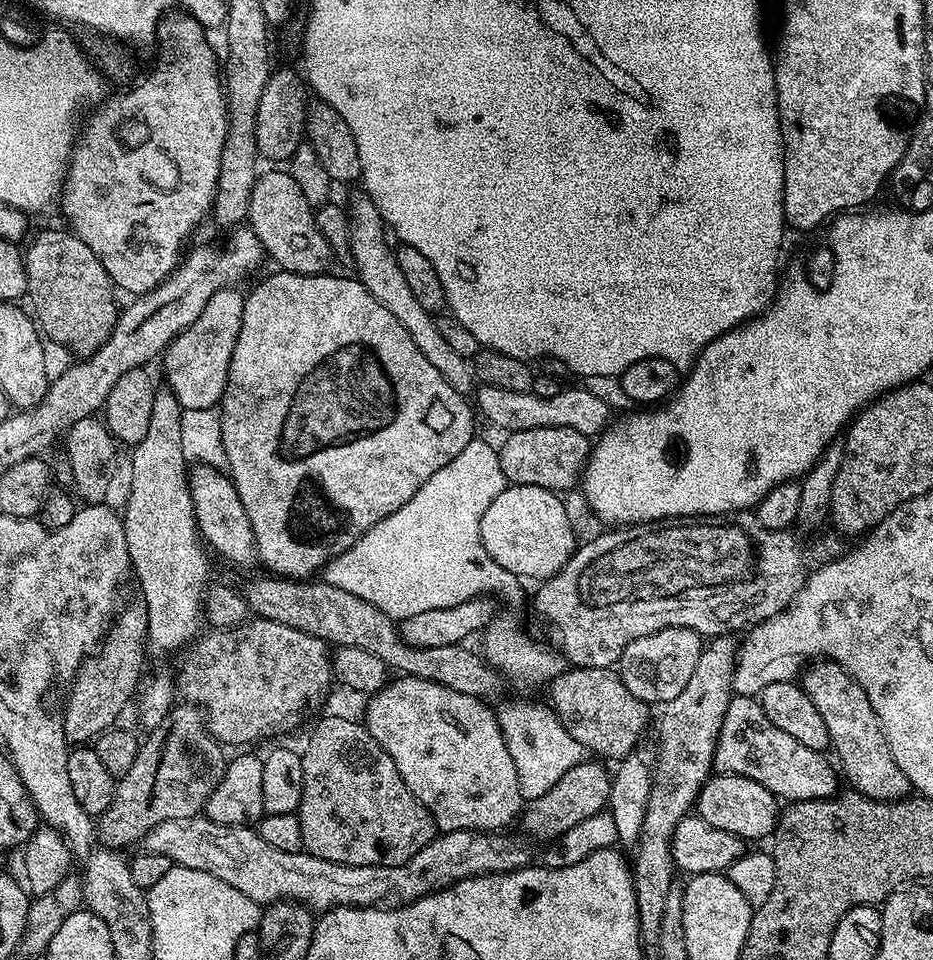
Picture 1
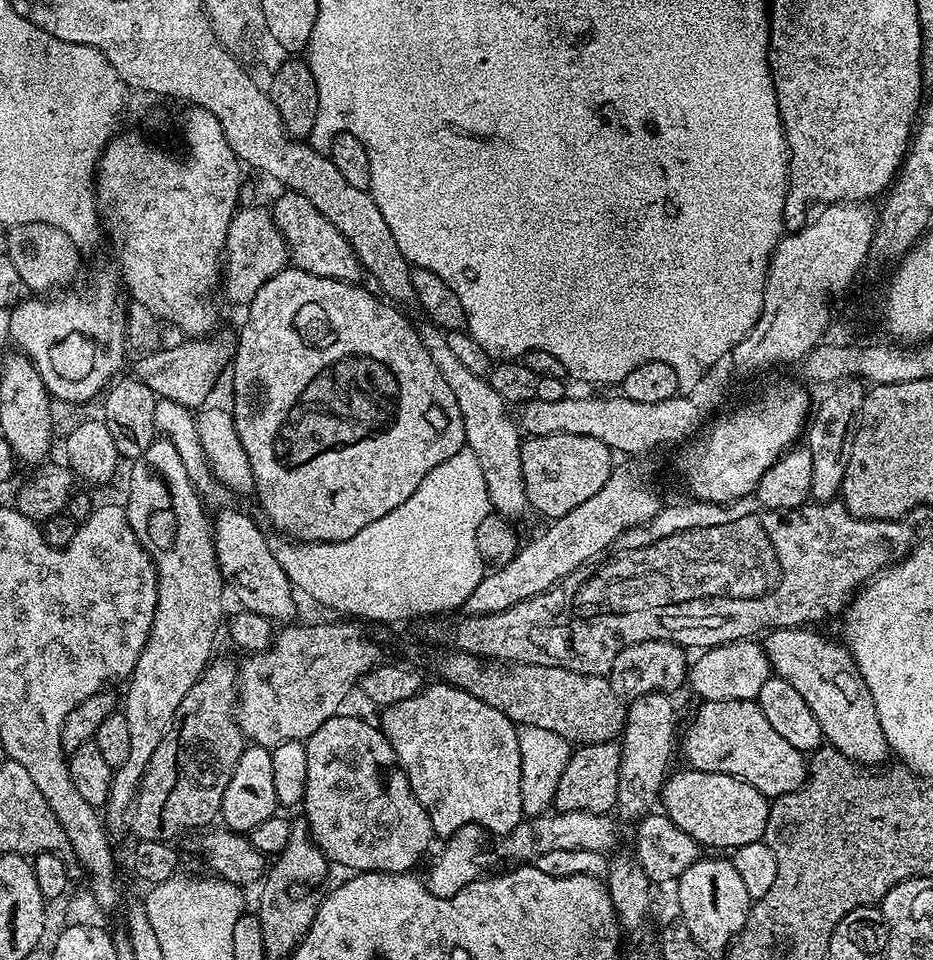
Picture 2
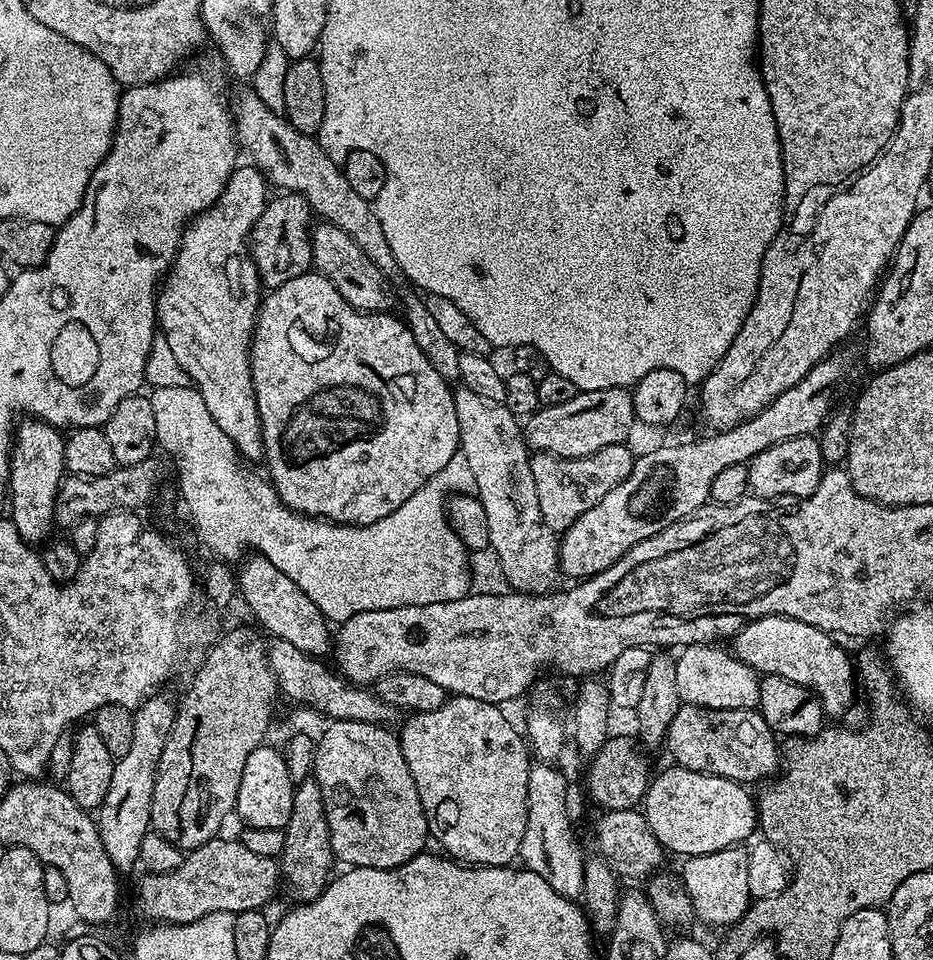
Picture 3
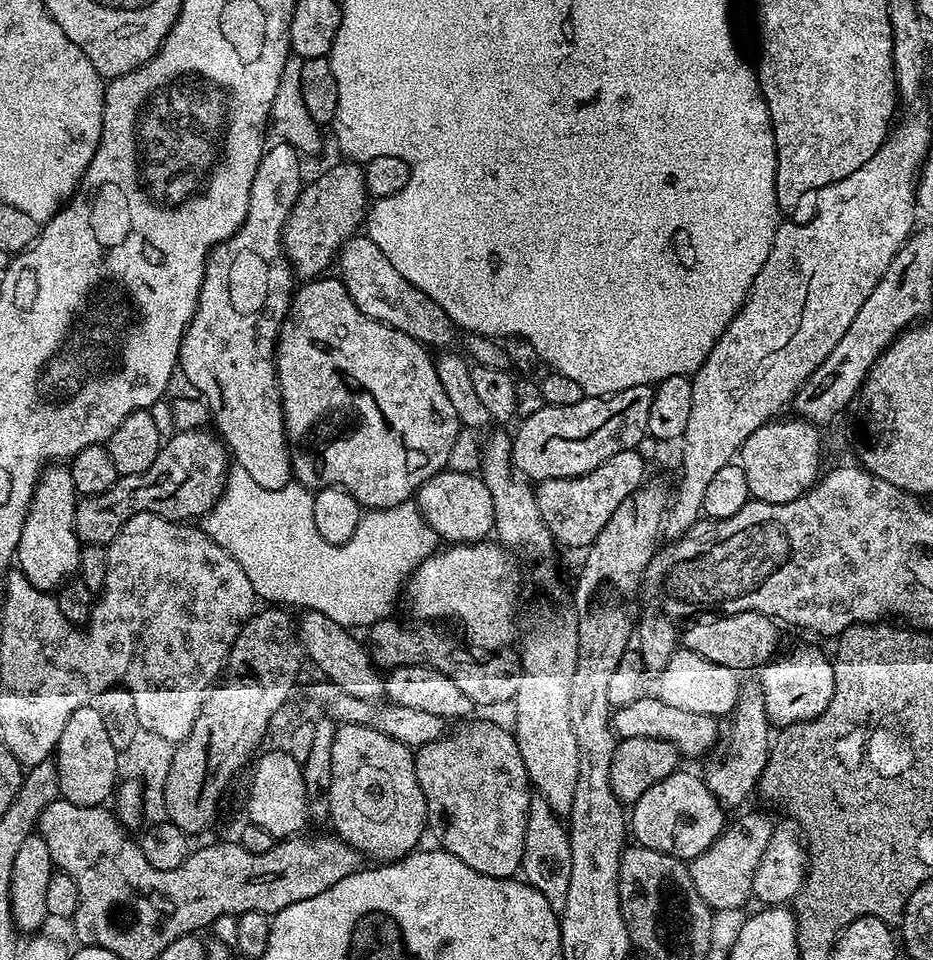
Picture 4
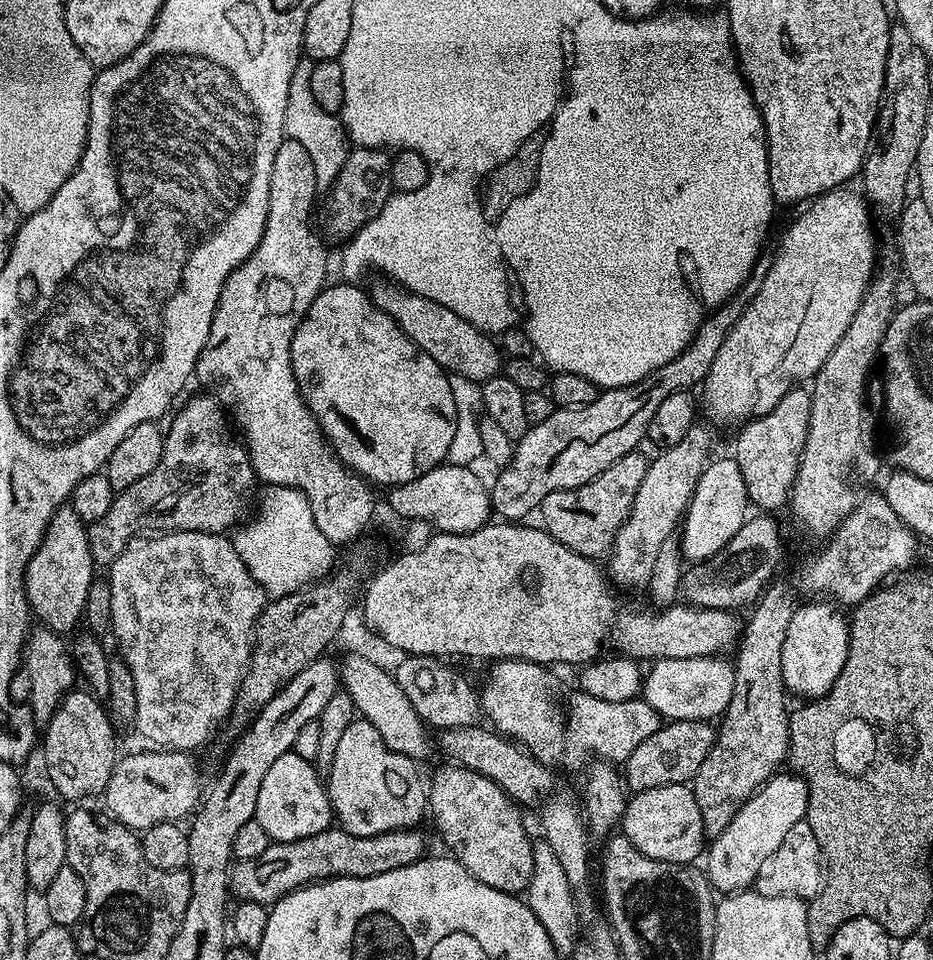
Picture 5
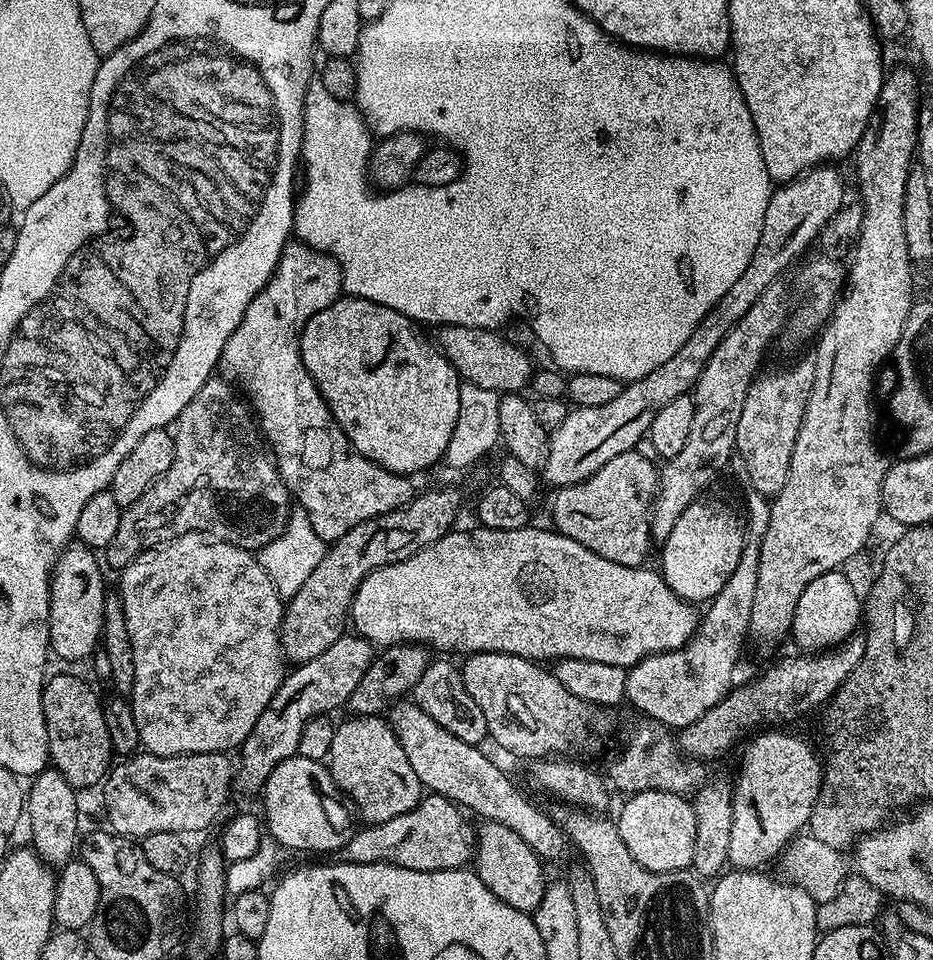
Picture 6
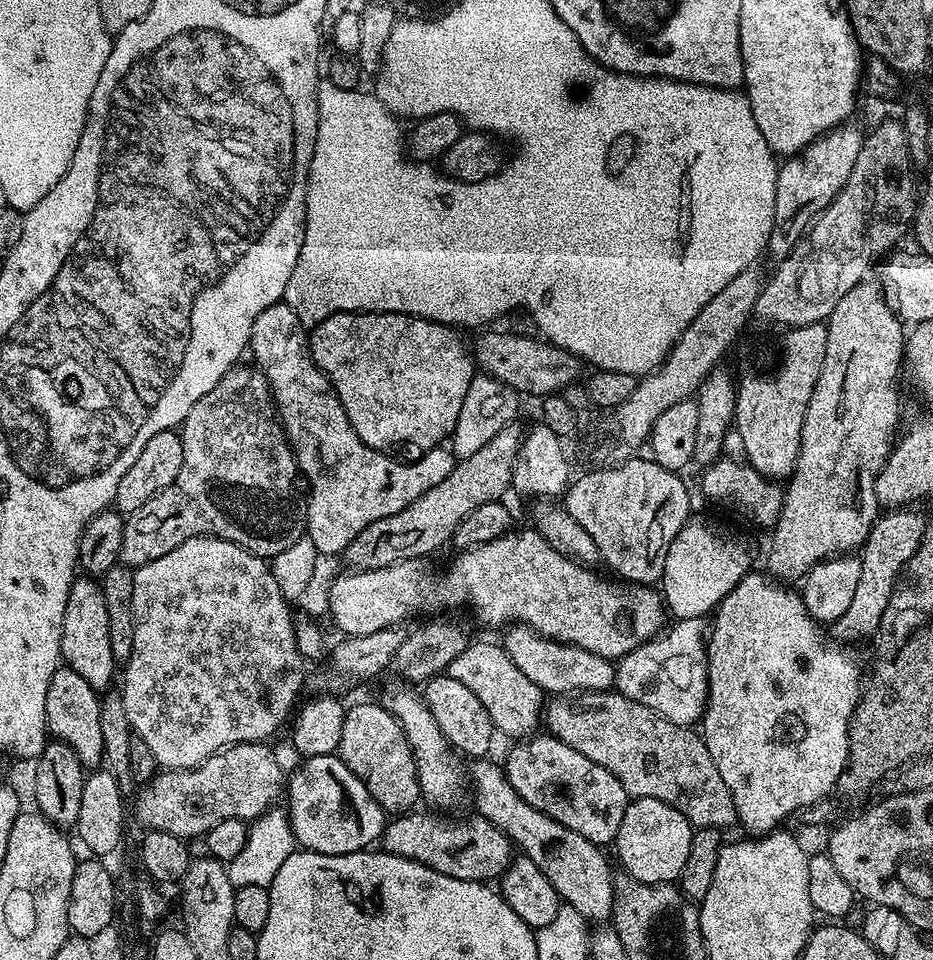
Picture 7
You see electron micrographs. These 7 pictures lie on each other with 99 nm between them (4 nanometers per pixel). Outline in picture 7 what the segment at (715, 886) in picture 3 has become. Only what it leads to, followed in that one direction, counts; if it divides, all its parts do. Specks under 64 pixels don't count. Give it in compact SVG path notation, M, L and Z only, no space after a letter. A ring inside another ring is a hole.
M753 570L742 577L738 586L726 594L726 598L720 600L714 615L710 620L710 631L706 636L708 649L708 705L704 707L702 717L702 735L706 750L710 750L710 758L714 758L714 766L718 766L718 774L722 774L722 782L730 790L736 807L736 818L739 827L744 827L749 837L759 838L767 836L769 832L775 832L787 816L795 817L803 808L811 808L813 804L819 804L839 785L848 766L848 724L852 720L852 712L860 700L862 691L862 672L856 665L856 660L846 653L840 652L841 645L835 639L828 636L823 627L806 610L804 597L795 587L784 582L773 582L763 571Z

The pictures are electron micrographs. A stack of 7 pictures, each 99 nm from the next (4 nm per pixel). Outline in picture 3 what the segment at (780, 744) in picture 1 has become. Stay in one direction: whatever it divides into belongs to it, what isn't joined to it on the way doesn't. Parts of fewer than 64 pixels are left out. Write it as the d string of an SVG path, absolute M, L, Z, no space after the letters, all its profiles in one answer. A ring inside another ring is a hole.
M681 703L678 714L674 714L674 722L670 722L668 727L667 748L681 768L730 778L745 786L775 777L782 764L782 748L777 733L756 708L714 710Z

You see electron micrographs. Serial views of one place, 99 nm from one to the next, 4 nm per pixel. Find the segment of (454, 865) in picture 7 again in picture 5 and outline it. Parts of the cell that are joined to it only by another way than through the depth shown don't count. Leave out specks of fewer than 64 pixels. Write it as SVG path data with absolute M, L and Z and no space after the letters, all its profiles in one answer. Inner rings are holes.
M333 826L322 834L314 834L298 842L269 843L266 854L259 858L233 863L230 869L230 892L240 900L271 906L307 884L333 880L336 876L370 878L374 874L386 874L386 870L410 866L421 859L425 852L424 836L416 828L399 828L386 834L359 836L350 834L345 828Z

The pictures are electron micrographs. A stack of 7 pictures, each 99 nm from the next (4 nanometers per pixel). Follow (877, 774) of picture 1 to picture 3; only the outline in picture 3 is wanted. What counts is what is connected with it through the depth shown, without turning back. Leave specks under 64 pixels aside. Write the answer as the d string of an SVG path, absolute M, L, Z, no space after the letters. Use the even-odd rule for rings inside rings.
M763 616L757 620L749 620L736 633L731 641L731 651L742 662L746 662L758 674L764 676L781 676L803 688L809 688L820 699L824 707L825 717L844 716L852 708L856 700L856 684L858 688L858 672L854 660L848 657L848 652L839 644L831 632L823 632L806 622L798 622L789 616Z

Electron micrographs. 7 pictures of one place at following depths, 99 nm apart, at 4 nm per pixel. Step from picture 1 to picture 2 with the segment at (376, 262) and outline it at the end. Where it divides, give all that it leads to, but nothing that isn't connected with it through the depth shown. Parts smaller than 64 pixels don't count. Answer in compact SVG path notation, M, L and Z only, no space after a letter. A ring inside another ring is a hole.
M424 322L424 325L419 325L418 331L422 338L422 346L426 346L426 354L434 358L434 366L438 366L442 379L445 380L446 386L450 386L450 391L458 402L458 410L462 410L464 442L467 451L473 452L482 466L489 505L505 518L520 516L524 511L529 511L530 505L528 496L524 493L522 458L520 457L522 432L520 428L516 429L516 424L508 413L509 405L500 397L498 390L494 390L494 386L488 384L485 377L471 372L452 353L450 342L443 329L431 322Z

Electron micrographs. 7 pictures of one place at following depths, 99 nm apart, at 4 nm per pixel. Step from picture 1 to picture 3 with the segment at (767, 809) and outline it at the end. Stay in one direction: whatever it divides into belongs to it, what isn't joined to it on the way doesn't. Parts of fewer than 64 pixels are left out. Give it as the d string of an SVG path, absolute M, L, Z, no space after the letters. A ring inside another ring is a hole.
M671 767L651 777L642 801L642 811L650 830L654 830L654 838L669 853L677 852L680 858L714 854L753 839L752 831L755 833L758 828L758 804L745 785L730 778Z

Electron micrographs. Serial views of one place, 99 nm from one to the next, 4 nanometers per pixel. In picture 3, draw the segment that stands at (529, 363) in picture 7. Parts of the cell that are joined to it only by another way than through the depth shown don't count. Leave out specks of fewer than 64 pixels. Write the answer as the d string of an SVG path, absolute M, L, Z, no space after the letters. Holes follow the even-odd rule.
M320 222L311 229L312 237L312 263L315 271L321 276L326 276L330 283L360 312L383 312L392 300L390 281L374 266L374 262L362 252L362 246L346 234L338 226L327 222Z

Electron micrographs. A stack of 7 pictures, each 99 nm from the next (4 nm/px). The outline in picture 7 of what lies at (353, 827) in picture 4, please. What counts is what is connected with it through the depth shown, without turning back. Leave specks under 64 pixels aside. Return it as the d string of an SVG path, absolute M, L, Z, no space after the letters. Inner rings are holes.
M383 703L356 704L353 708L351 705L345 711L338 755L383 806L385 813L404 814L417 807L421 794L414 754L406 742L402 726Z

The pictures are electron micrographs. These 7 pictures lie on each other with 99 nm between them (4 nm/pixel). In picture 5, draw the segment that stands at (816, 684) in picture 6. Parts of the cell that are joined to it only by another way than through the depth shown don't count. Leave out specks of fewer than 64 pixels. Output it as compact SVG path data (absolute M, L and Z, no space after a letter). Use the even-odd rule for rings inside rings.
M673 720L661 723L660 729L646 742L638 742L630 758L622 765L622 780L633 793L645 792L667 784L688 784L696 779L698 766L716 741L717 729L707 720Z

